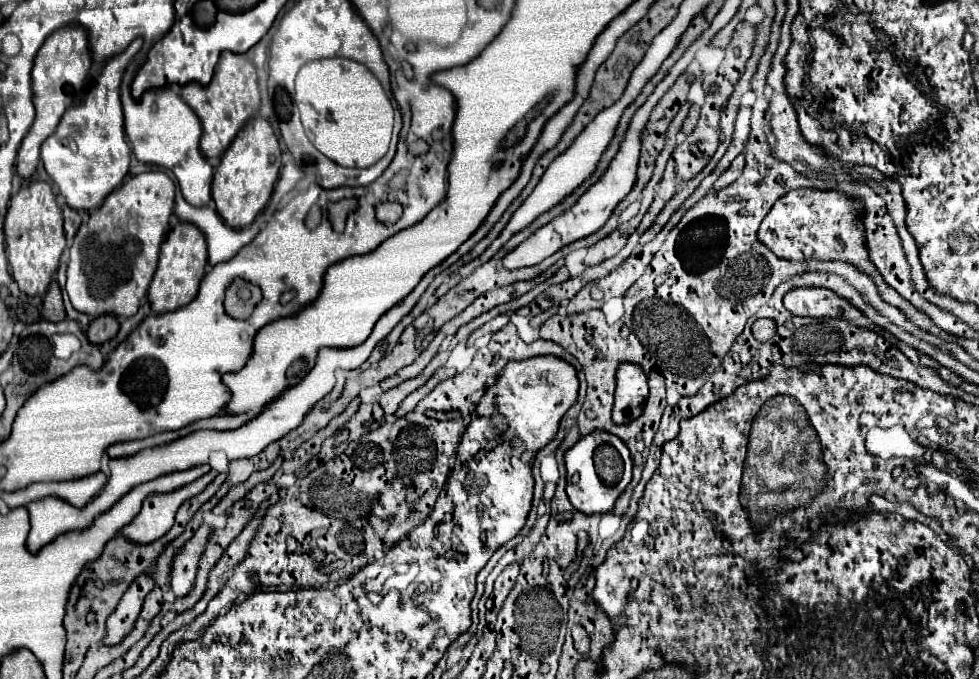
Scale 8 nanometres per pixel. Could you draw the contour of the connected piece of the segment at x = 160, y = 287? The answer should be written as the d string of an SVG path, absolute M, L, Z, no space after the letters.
M178 221L166 241L160 247L160 261L158 261L158 269L154 273L154 279L150 283L148 289L148 301L150 307L156 313L166 313L166 311L176 311L184 305L188 305L198 291L200 279L204 277L204 269L206 269L206 237L204 233L200 233L200 229L192 223L186 221Z

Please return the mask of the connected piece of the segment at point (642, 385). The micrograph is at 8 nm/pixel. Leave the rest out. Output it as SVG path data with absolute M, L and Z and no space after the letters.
M620 363L616 371L616 391L612 421L628 423L642 413L648 397L648 377L636 363Z

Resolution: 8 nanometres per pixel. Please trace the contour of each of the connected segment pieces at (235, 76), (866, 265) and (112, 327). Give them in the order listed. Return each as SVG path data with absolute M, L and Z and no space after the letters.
M222 51L212 81L208 85L186 83L182 87L182 99L194 109L202 123L200 151L206 157L220 157L234 139L234 135L244 127L244 123L250 117L258 115L260 93L256 67L252 65L248 55L234 55L230 51Z
M796 189L780 197L758 229L758 241L764 243L778 259L786 261L846 261L858 271L878 279L876 267L870 263L864 245L864 229L858 223L862 205L852 203L836 191Z
M104 313L96 319L92 319L86 335L90 339L90 343L98 345L98 343L104 343L108 339L112 339L120 329L120 323L118 323L118 317L114 317L112 313Z

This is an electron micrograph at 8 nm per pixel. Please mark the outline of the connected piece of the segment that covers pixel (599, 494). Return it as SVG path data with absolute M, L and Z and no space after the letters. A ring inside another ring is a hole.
M592 431L590 435L580 437L580 439L574 443L574 447L566 449L564 461L566 461L566 471L568 471L568 487L566 487L568 499L570 499L572 505L574 505L578 511L582 511L582 513L606 513L606 511L610 511L610 509L614 507L616 497L624 491L624 487L626 487L626 485L630 483L630 479L632 479L632 459L630 459L630 451L628 451L628 447L624 445L622 439L618 439L616 435L610 435L608 431ZM598 445L612 445L612 447L620 453L620 457L622 457L622 461L624 461L622 477L620 477L620 481L614 483L614 485L604 483L604 481L600 479L600 475L596 473L596 469L594 469L594 449L596 449Z

